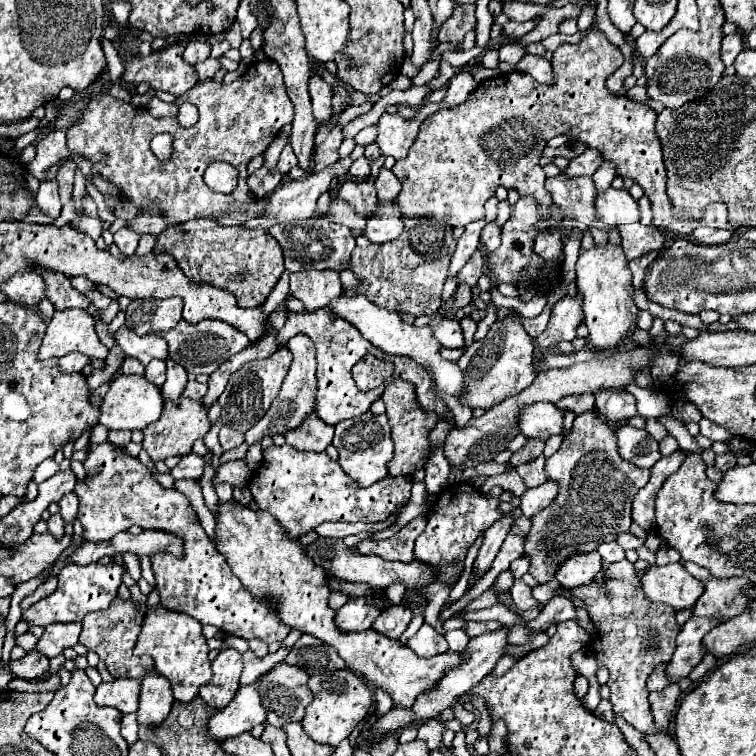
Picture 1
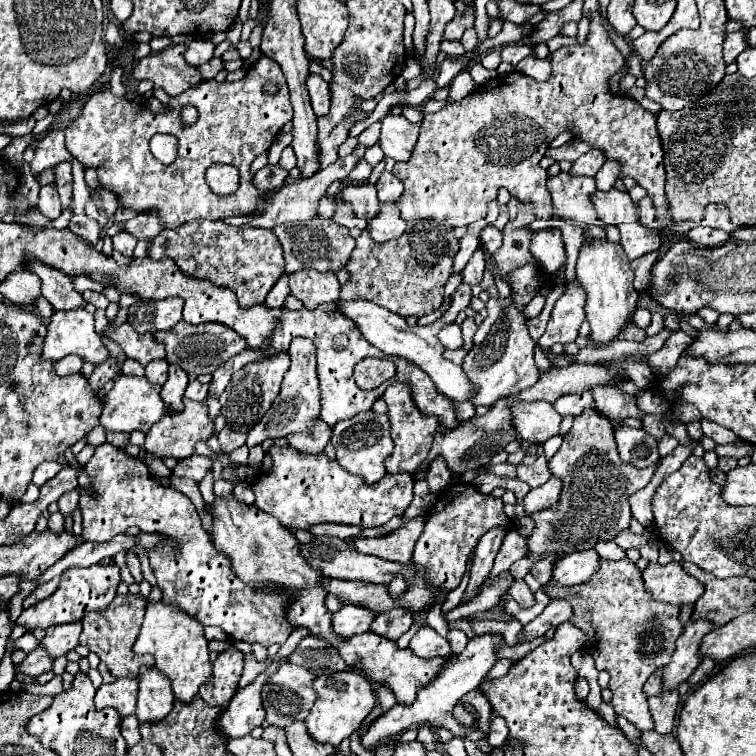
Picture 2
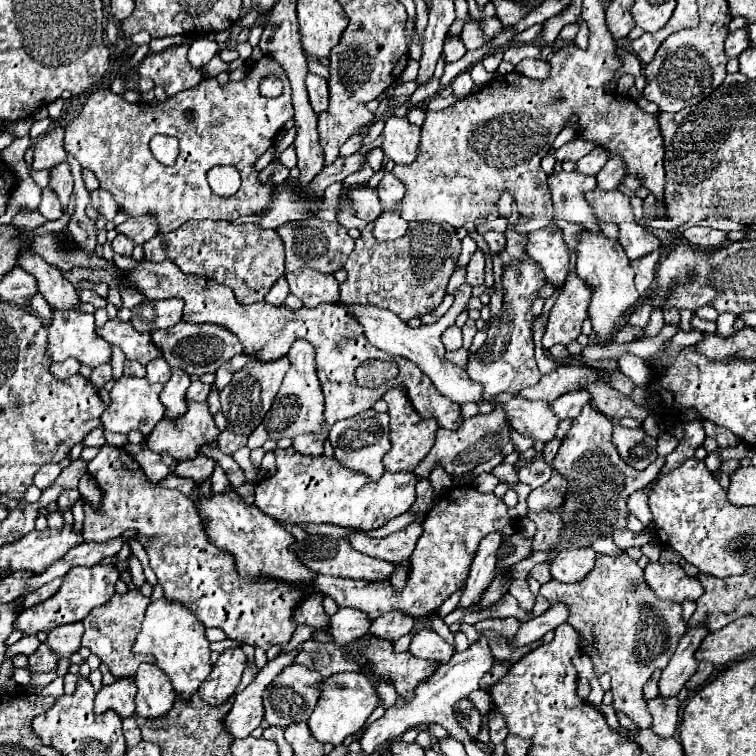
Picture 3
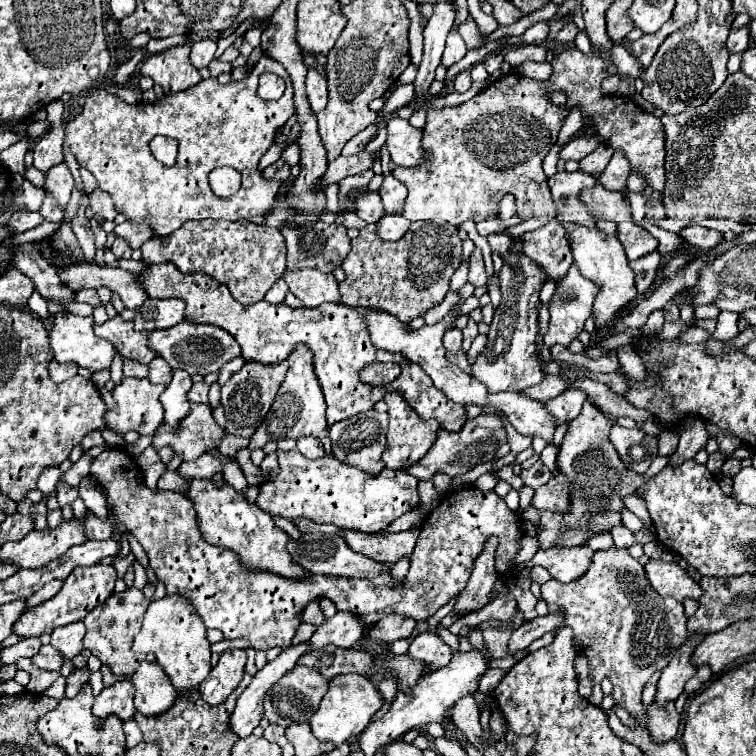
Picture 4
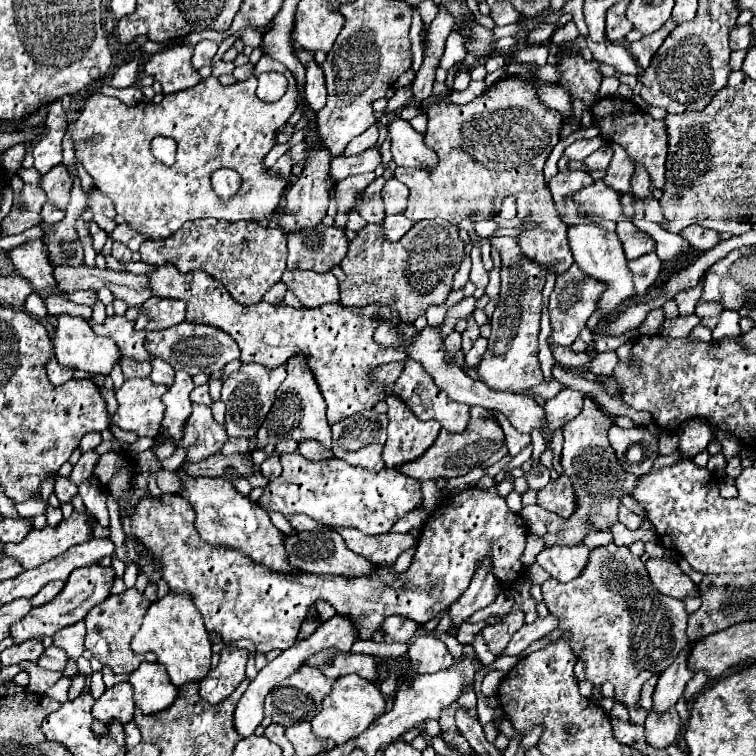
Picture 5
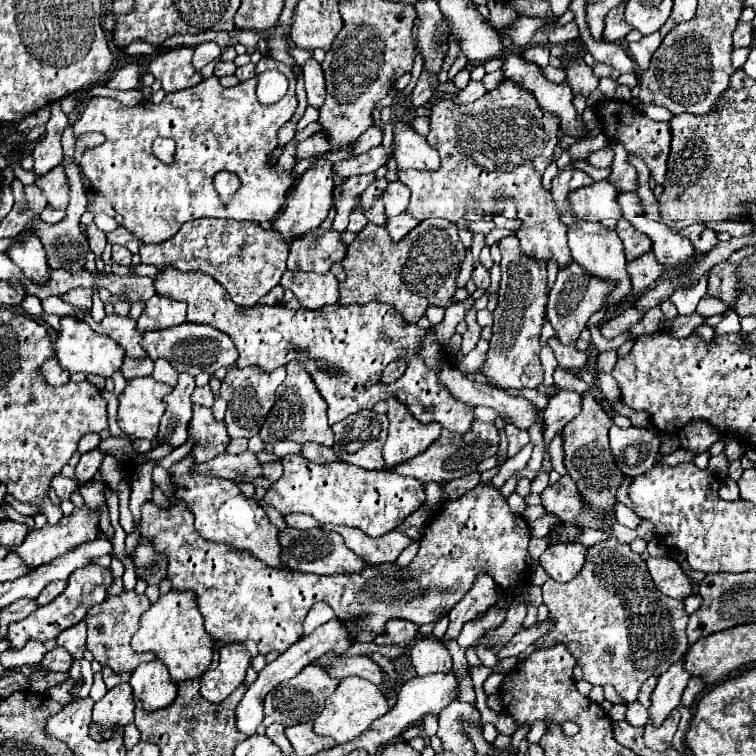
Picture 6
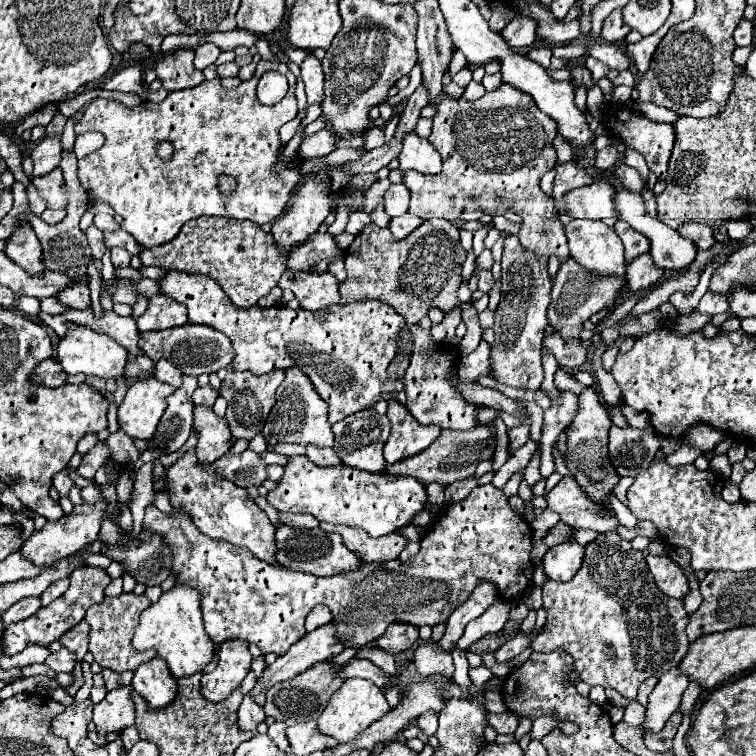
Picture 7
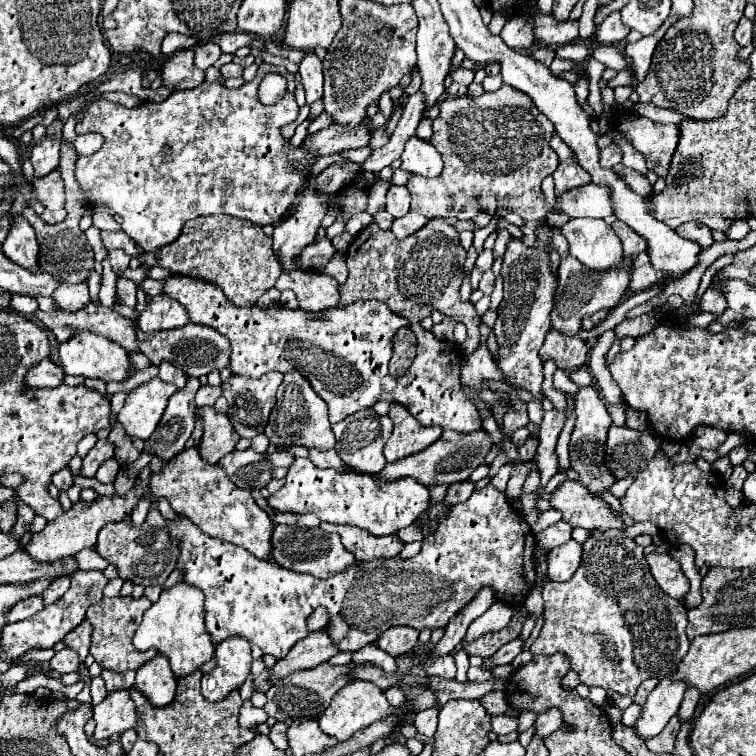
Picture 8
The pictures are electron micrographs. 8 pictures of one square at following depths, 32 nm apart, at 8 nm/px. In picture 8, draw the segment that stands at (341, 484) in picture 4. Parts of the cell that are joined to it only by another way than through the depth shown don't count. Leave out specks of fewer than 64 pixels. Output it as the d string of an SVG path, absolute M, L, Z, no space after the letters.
M296 458L288 468L286 484L282 490L268 498L268 504L282 512L316 514L322 522L350 524L368 530L374 536L396 534L402 528L412 526L430 506L430 490L412 478L396 482L372 480L370 474L346 472L340 474L332 468L320 470L308 458Z

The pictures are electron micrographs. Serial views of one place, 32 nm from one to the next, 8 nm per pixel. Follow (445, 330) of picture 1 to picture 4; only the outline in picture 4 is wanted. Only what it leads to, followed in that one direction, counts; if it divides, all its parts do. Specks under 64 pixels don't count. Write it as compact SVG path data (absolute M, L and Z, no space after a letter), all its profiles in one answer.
M450 328L444 334L444 346L446 346L446 350L448 352L458 352L460 344L462 344L462 332L458 328Z

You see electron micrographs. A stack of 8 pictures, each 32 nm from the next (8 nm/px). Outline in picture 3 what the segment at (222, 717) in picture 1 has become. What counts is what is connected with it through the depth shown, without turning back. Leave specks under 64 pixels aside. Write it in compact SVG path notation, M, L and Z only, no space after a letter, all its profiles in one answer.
M300 646L294 648L292 652L282 652L278 658L270 660L258 674L256 678L236 696L236 702L232 710L226 716L226 730L234 734L236 738L246 738L254 728L260 726L264 718L264 708L262 708L262 694L272 684L272 680L294 662L296 654L300 652Z

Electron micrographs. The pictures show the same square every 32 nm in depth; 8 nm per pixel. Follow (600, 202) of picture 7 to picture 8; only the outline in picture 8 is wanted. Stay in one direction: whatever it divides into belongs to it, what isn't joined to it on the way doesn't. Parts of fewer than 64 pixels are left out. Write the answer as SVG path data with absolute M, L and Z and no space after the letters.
M586 184L576 190L564 192L564 196L558 196L560 200L560 212L570 218L606 218L612 214L612 202L610 202L610 190L596 184Z

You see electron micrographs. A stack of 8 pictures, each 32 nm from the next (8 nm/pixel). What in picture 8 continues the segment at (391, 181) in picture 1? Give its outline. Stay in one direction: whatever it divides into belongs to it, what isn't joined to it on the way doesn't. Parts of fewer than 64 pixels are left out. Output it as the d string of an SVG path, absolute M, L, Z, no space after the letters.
M390 186L386 210L394 218L400 218L400 216L408 214L408 210L410 210L410 192L408 192L406 186Z

